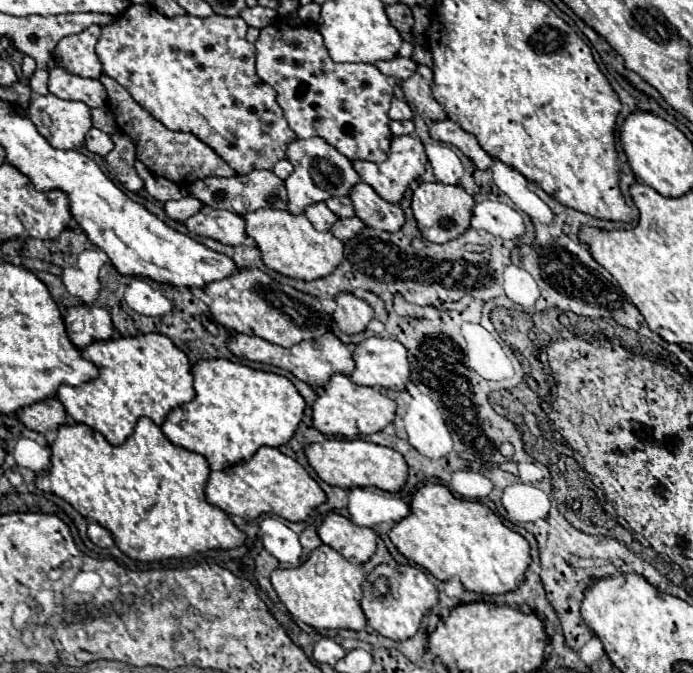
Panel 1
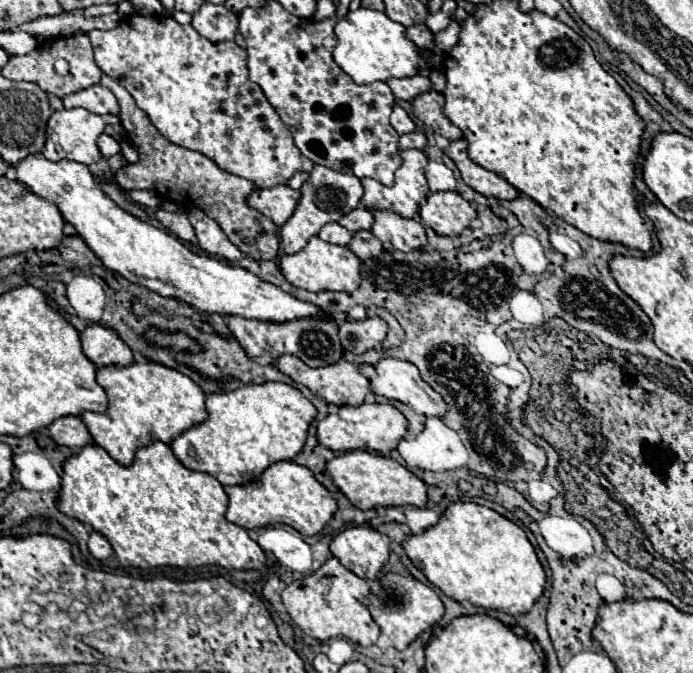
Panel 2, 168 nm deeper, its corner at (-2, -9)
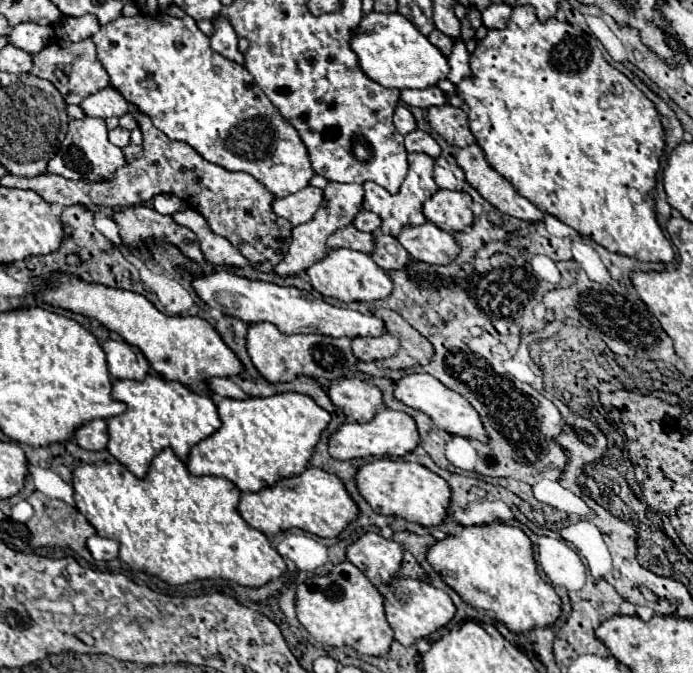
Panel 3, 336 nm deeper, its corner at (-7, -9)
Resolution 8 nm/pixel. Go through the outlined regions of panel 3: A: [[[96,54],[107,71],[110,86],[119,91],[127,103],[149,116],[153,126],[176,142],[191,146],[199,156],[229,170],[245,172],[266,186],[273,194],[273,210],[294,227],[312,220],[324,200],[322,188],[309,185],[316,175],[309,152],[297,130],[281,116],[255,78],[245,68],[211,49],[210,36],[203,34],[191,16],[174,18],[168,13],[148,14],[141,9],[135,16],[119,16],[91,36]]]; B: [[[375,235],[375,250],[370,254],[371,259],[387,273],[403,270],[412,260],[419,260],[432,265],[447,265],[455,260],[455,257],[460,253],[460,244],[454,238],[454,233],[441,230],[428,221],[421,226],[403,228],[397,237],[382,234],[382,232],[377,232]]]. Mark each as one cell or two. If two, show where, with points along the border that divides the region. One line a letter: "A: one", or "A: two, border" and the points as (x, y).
A: two, border (308, 185), (292, 193), (276, 199)
B: two, border (397, 237), (396, 239), (412, 259)

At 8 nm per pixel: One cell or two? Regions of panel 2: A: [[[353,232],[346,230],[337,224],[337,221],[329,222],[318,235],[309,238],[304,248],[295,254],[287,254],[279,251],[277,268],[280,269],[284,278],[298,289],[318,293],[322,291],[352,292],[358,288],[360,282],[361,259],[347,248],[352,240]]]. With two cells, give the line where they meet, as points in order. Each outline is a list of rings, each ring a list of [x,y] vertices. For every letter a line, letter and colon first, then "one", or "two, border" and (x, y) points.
A: two, border (317, 236), (325, 241), (346, 246)

